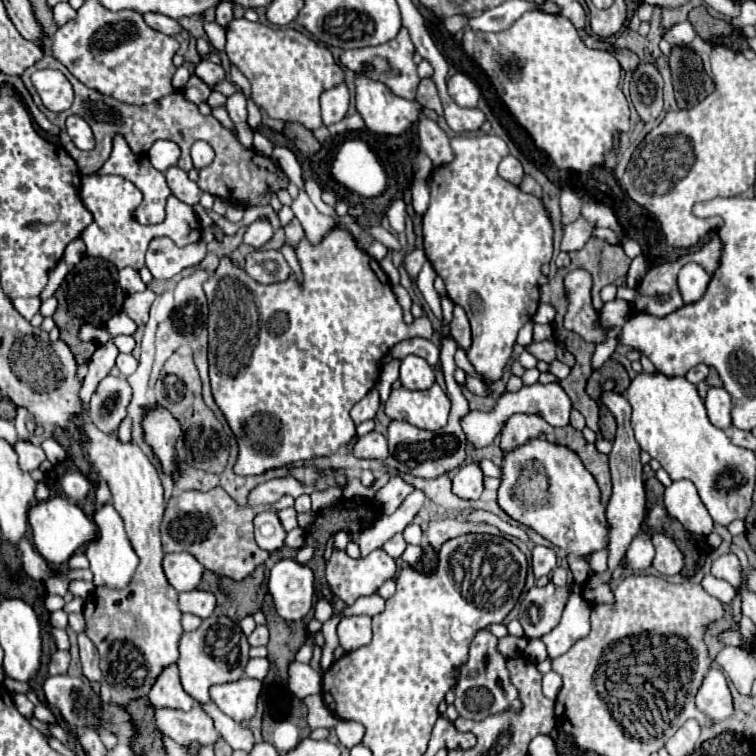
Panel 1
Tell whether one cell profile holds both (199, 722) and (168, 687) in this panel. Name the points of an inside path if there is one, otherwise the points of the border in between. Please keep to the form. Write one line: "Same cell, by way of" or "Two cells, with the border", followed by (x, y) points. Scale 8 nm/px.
Two cells, with the border (155, 710), (161, 708), (170, 708), (177, 709), (179, 710), (179, 712), (188, 712), (190, 711), (190, 709), (192, 709), (192, 707), (195, 704)

